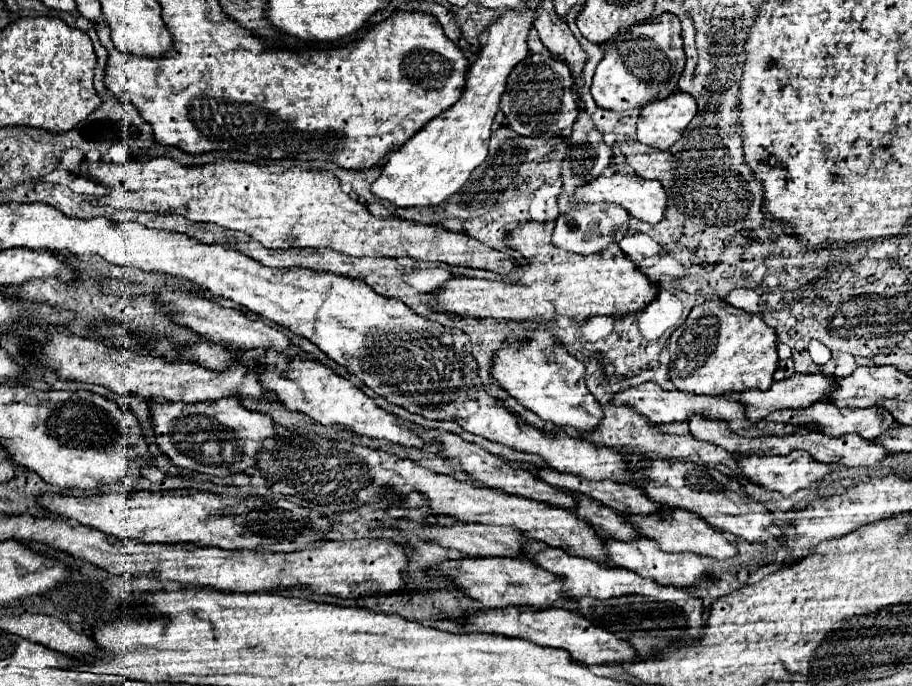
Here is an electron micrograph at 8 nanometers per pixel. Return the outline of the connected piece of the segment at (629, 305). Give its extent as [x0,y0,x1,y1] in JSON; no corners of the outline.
[433,221,657,321]

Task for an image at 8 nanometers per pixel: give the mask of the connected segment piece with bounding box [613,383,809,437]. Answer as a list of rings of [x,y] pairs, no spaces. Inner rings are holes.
[[[643,383],[639,387],[629,387],[629,389],[621,391],[619,395],[615,395],[613,403],[617,403],[617,405],[625,403],[627,407],[633,407],[639,415],[645,415],[649,419],[649,423],[653,423],[653,425],[685,421],[687,415],[699,413],[699,415],[709,415],[709,419],[723,419],[723,421],[729,423],[729,427],[733,431],[737,431],[737,435],[749,435],[749,437],[757,437],[757,435],[785,435],[785,433],[809,431],[805,427],[793,427],[793,425],[783,425],[783,423],[765,423],[765,421],[751,423],[751,421],[747,421],[741,403],[727,401],[723,397],[707,397],[707,395],[693,395],[693,393],[681,393],[681,391],[663,391],[655,383]]]

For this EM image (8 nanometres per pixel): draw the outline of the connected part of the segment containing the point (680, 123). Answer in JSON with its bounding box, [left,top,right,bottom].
[637,91,697,151]

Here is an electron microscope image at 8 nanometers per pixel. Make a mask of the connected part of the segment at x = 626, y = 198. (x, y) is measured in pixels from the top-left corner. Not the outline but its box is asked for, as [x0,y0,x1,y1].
[575,175,667,223]

